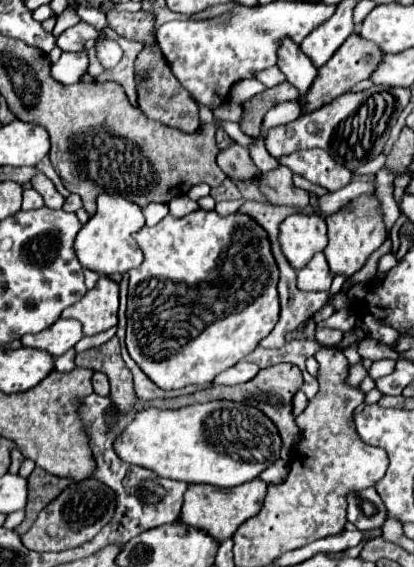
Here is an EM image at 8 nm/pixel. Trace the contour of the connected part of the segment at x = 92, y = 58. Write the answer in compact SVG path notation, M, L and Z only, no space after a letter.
M96 45L87 50L89 57L88 74L93 77L97 77L102 72L104 72L104 68L98 62L98 59L94 51L96 51Z

